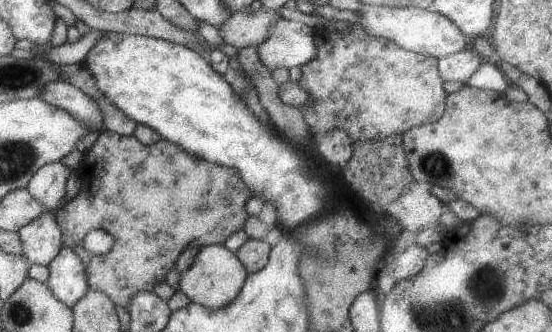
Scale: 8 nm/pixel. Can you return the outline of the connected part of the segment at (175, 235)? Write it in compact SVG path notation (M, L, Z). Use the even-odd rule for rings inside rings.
M101 129L93 145L83 151L82 159L78 162L76 175L80 180L80 188L77 195L53 213L61 232L62 245L72 249L84 265L88 289L104 293L115 306L127 309L132 295L137 292L152 292L155 284L163 282L165 273L173 267L177 256L185 248L200 249L209 244L221 245L229 235L241 230L244 221L249 217L243 207L252 197L252 193L235 170L191 157L183 148L175 145L176 143L168 142L161 137L151 145L143 145L133 134L122 136ZM105 201L107 233L113 235L115 243L107 253L90 256L83 249L82 239L90 229L105 229Z

